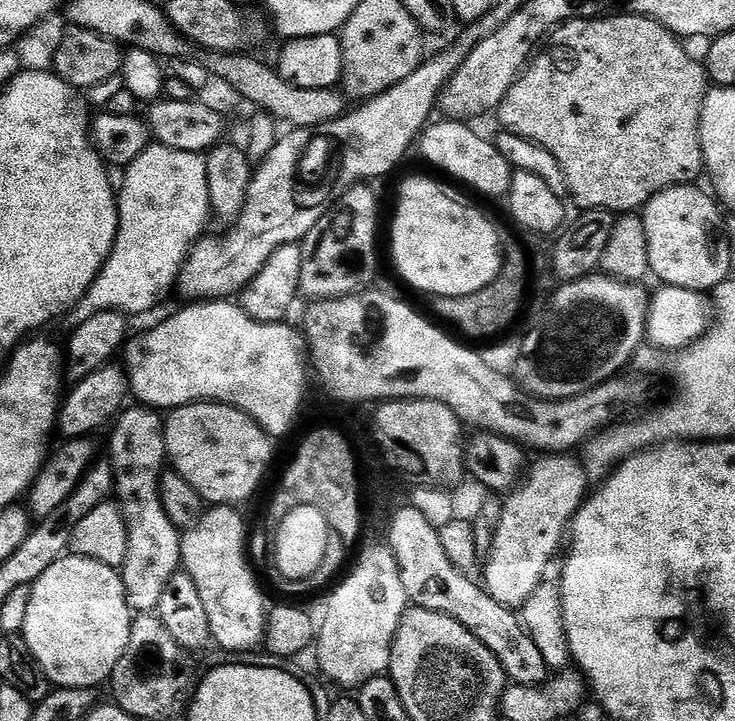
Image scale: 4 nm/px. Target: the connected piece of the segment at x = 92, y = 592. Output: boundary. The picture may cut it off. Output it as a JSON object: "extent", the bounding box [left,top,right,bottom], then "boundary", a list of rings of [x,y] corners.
{"extent":[23,554,134,689],"boundary":[[[65,554],[61,556],[58,562],[54,562],[54,566],[50,566],[50,570],[46,570],[46,574],[42,574],[42,578],[38,578],[35,584],[31,585],[32,593],[30,594],[30,607],[26,610],[26,622],[24,623],[23,638],[30,646],[32,657],[36,659],[40,665],[41,673],[47,679],[51,680],[57,689],[61,688],[84,688],[99,689],[99,684],[111,681],[114,666],[118,666],[118,662],[122,658],[122,654],[126,654],[126,646],[130,646],[130,630],[134,613],[132,607],[128,604],[128,595],[124,589],[124,577],[117,569],[110,566],[102,566],[102,562],[94,562],[90,558],[82,558],[81,556],[73,556]]]}

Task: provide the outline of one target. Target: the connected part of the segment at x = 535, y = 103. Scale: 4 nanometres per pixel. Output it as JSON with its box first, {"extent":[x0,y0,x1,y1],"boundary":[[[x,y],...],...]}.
{"extent":[498,14,710,214],"boundary":[[[625,14],[626,16],[605,15],[603,18],[581,18],[569,20],[557,27],[547,37],[546,43],[540,51],[533,55],[530,67],[514,82],[514,86],[500,103],[498,117],[500,128],[506,132],[513,132],[554,154],[558,158],[558,166],[562,166],[562,174],[566,174],[569,197],[580,207],[580,210],[603,210],[613,214],[632,214],[643,209],[645,204],[652,201],[659,192],[667,188],[692,186],[701,175],[705,175],[704,151],[700,141],[700,119],[704,109],[704,99],[710,91],[708,73],[704,71],[703,63],[696,60],[683,48],[681,37],[676,36],[659,21],[649,16]]]}

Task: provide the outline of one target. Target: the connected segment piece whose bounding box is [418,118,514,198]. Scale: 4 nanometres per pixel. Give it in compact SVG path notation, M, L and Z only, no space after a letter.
M444 118L441 121L441 124L429 123L418 137L418 152L420 148L425 162L449 172L454 179L469 184L474 191L481 192L484 196L507 197L514 169L506 162L506 158L502 158L495 143L491 139L483 140L474 129L467 128L464 125L467 123L459 119Z

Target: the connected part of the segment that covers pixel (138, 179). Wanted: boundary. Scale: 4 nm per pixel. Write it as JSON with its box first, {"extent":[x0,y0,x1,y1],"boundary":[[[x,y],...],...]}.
{"extent":[71,142,213,325],"boundary":[[[156,142],[133,164],[123,169],[122,176],[124,185],[119,185],[118,188],[120,229],[116,231],[116,241],[104,269],[100,271],[88,293],[71,309],[73,325],[86,322],[99,312],[118,312],[131,317],[130,315],[140,316],[143,312],[158,307],[160,299],[171,288],[177,287],[184,264],[192,255],[198,241],[205,235],[204,227],[208,224],[208,216],[210,220],[213,215],[208,162],[201,153],[186,153],[184,150],[170,149]]]}

